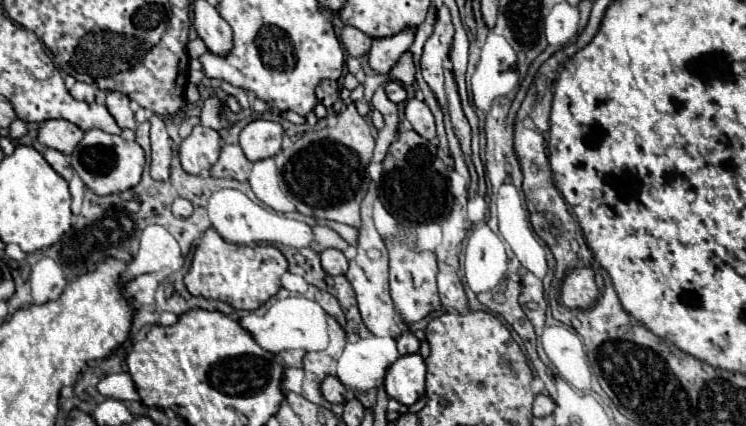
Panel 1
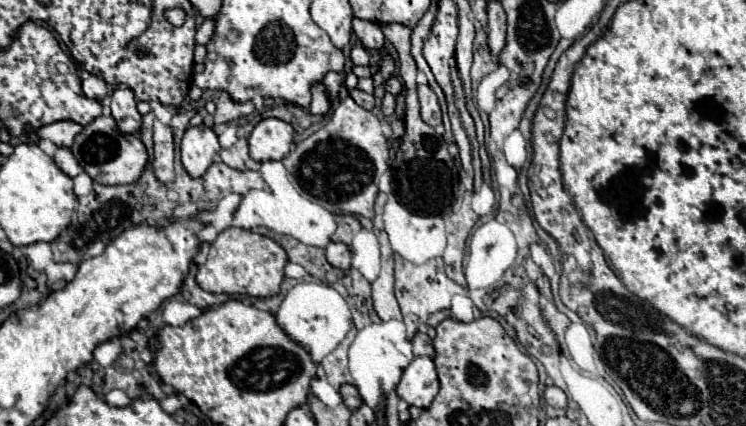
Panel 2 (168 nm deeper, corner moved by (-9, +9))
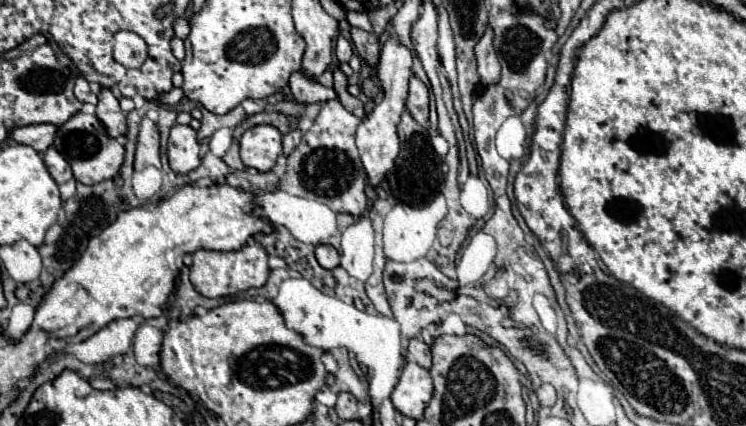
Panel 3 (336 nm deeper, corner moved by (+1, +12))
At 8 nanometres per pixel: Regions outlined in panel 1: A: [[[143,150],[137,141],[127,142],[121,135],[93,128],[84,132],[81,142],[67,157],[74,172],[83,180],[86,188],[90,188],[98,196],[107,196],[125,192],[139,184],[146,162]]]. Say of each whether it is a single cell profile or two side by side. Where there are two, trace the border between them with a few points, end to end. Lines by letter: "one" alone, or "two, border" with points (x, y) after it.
A: one

